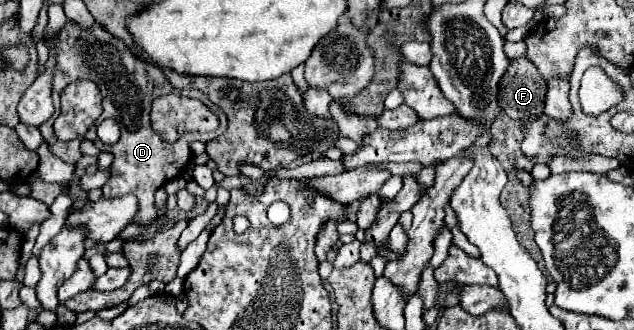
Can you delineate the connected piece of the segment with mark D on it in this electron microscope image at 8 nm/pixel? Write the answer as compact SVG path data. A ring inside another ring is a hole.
M67 21L55 37L51 37L51 39L45 37L45 45L47 45L47 49L55 51L55 69L53 69L55 112L51 119L47 119L39 127L41 135L47 139L51 151L59 159L66 163L76 164L81 158L78 156L78 153L81 155L81 139L63 143L63 141L55 139L55 135L53 135L53 123L61 113L61 91L67 83L75 81L79 77L85 77L85 79L91 79L93 83L97 83L103 89L101 91L103 93L103 113L99 117L99 123L105 117L115 117L115 119L119 119L119 125L121 125L121 139L115 145L107 145L97 137L95 131L97 131L99 123L95 123L91 127L91 131L87 131L87 137L85 137L85 139L91 139L101 151L109 151L115 157L113 169L111 169L111 179L103 187L103 193L107 197L121 197L121 195L133 193L139 199L139 215L135 217L135 221L137 223L153 223L155 221L155 191L163 183L179 177L185 171L185 165L191 159L189 143L193 141L193 137L191 137L191 133L183 133L181 139L177 139L175 143L167 143L151 129L149 111L151 111L151 103L153 103L155 95L167 95L171 91L173 93L179 93L179 91L175 87L171 87L171 83L167 83L167 79L159 71L159 67L139 61L129 51L129 47L121 39L111 35L101 23L95 23L93 27L81 27L75 21Z

